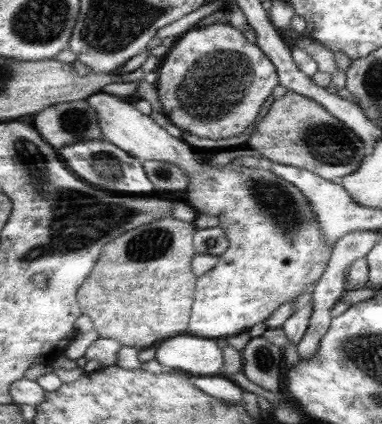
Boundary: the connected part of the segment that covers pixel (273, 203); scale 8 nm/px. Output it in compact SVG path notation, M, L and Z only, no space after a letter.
M99 92L87 98L87 101L99 113L99 124L108 142L123 148L136 160L162 160L186 171L189 174L189 187L185 202L194 208L197 216L217 216L221 220L220 227L226 231L231 242L216 268L197 280L195 303L191 312L192 324L189 324L190 334L216 339L246 333L250 326L270 318L270 314L282 304L293 302L301 294L314 292L329 264L334 246L325 240L319 217L315 215L314 208L311 208L310 200L296 185L262 165L244 167L236 162L234 166L212 166L211 162L196 156L196 148L180 137L172 136L154 117L144 114L137 105L132 106L123 97Z

